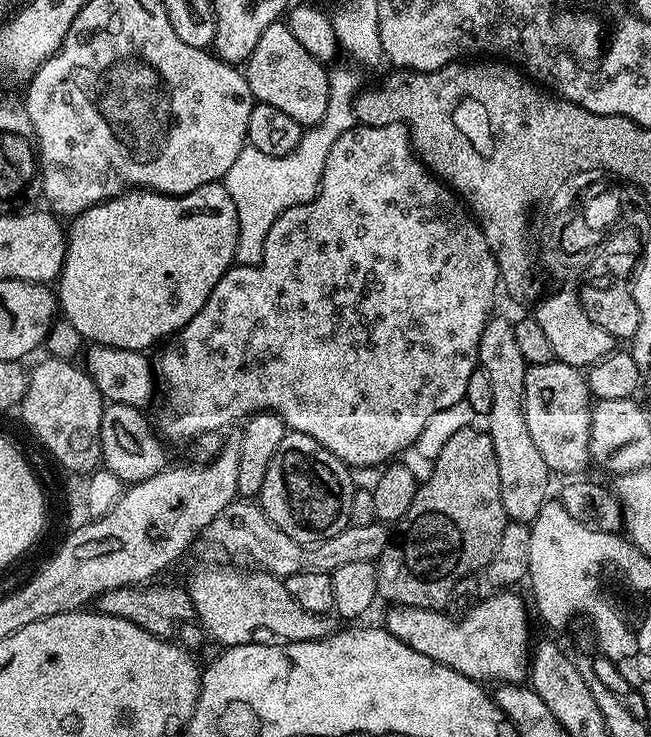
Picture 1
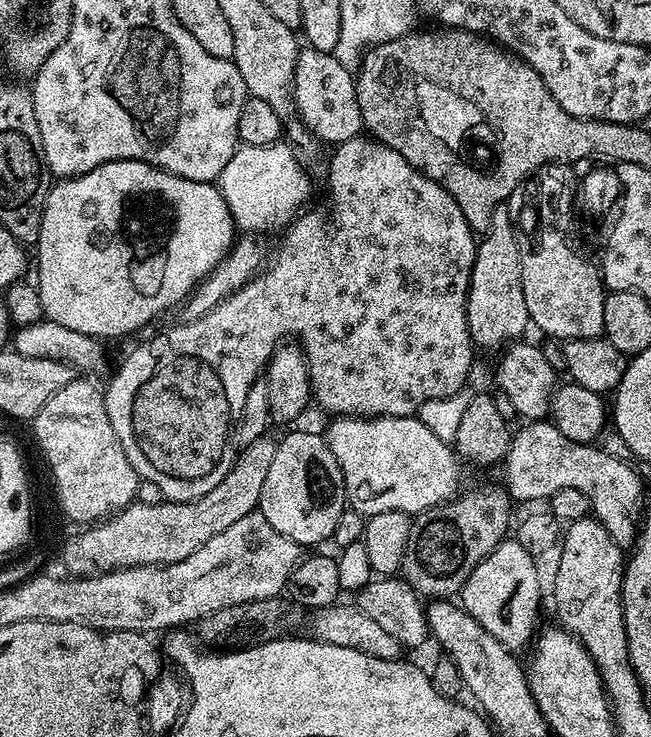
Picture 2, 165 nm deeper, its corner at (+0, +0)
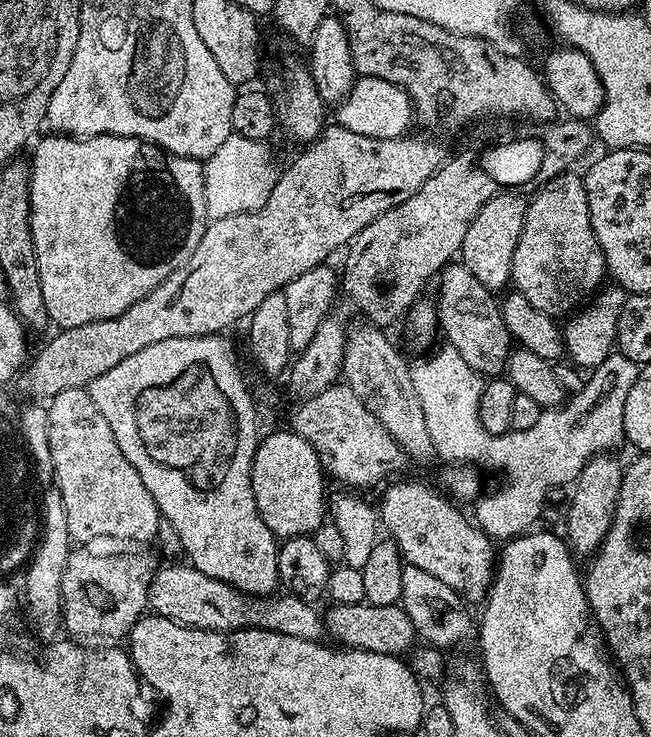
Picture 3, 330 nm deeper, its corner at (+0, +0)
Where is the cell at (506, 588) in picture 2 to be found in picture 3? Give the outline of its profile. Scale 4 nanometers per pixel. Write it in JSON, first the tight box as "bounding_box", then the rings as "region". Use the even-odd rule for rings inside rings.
{"bounding_box":[380,480,498,601],"region":[[[400,480],[394,483],[384,494],[380,505],[380,520],[389,537],[399,546],[401,556],[408,564],[418,566],[426,574],[441,579],[446,586],[458,593],[465,601],[483,601],[492,587],[494,569],[498,563],[498,552],[494,541],[479,528],[469,517],[468,519],[456,508],[443,493],[438,494],[428,485],[418,480]]]}

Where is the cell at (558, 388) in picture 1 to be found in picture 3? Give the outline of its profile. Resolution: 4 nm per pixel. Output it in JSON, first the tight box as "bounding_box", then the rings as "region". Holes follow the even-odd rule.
{"bounding_box":[434,262,514,378],"region":[[[449,262],[439,273],[440,293],[434,296],[436,306],[436,318],[438,321],[439,331],[445,336],[447,347],[454,349],[468,363],[479,376],[485,378],[496,378],[507,369],[508,356],[514,347],[514,341],[506,330],[506,322],[502,318],[498,307],[498,300],[495,300],[493,289],[482,286],[474,274],[463,262]]]}

